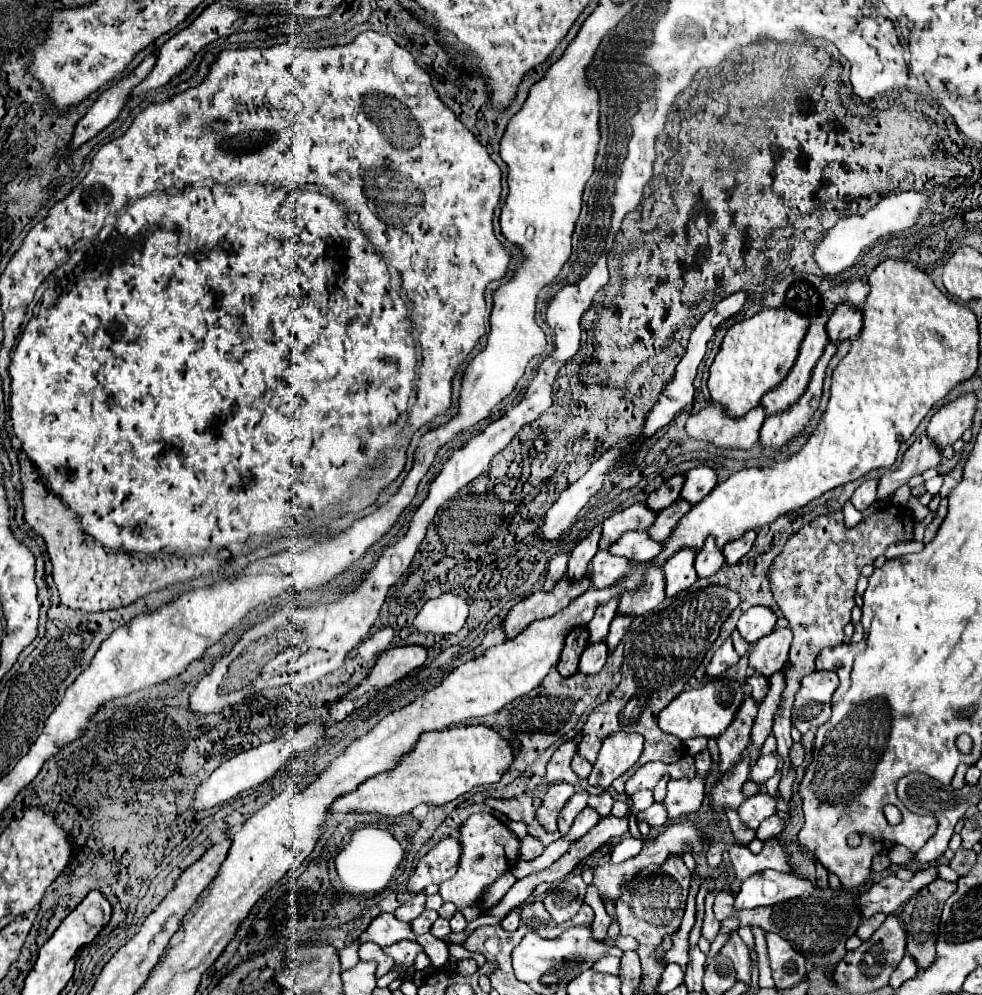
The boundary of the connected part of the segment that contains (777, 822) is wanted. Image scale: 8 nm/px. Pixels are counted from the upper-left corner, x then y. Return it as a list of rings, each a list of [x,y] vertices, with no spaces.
[[[771,815],[765,821],[761,821],[761,825],[757,829],[757,839],[761,839],[761,841],[773,839],[773,837],[777,837],[783,831],[783,827],[785,827],[783,819],[779,819],[777,815]]]

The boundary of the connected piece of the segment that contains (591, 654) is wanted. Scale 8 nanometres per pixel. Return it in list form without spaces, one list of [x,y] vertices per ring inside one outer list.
[[[597,643],[597,645],[589,645],[585,651],[583,651],[583,655],[581,655],[581,661],[579,661],[579,673],[583,673],[583,675],[597,675],[601,669],[603,669],[603,665],[605,665],[605,661],[607,661],[607,647],[605,647],[605,643]]]

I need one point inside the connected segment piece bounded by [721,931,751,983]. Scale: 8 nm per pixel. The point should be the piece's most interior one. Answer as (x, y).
(735, 949)

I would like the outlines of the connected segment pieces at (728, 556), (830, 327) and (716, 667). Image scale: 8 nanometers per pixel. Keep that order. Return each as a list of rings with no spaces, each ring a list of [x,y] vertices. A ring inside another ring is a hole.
[[[749,531],[749,533],[745,533],[741,539],[737,539],[737,541],[733,541],[733,543],[727,543],[727,545],[723,547],[725,561],[727,561],[729,565],[735,565],[743,555],[749,553],[753,541],[755,541],[755,531]]]
[[[843,303],[833,311],[825,329],[829,335],[829,343],[839,345],[841,341],[855,337],[861,331],[861,313]]]
[[[727,639],[727,641],[717,649],[717,653],[713,655],[711,663],[707,665],[707,673],[713,675],[713,677],[717,677],[717,675],[725,673],[729,667],[737,665],[737,661],[739,661],[739,655],[737,655],[737,651],[735,651],[735,647],[733,647],[733,641]]]

